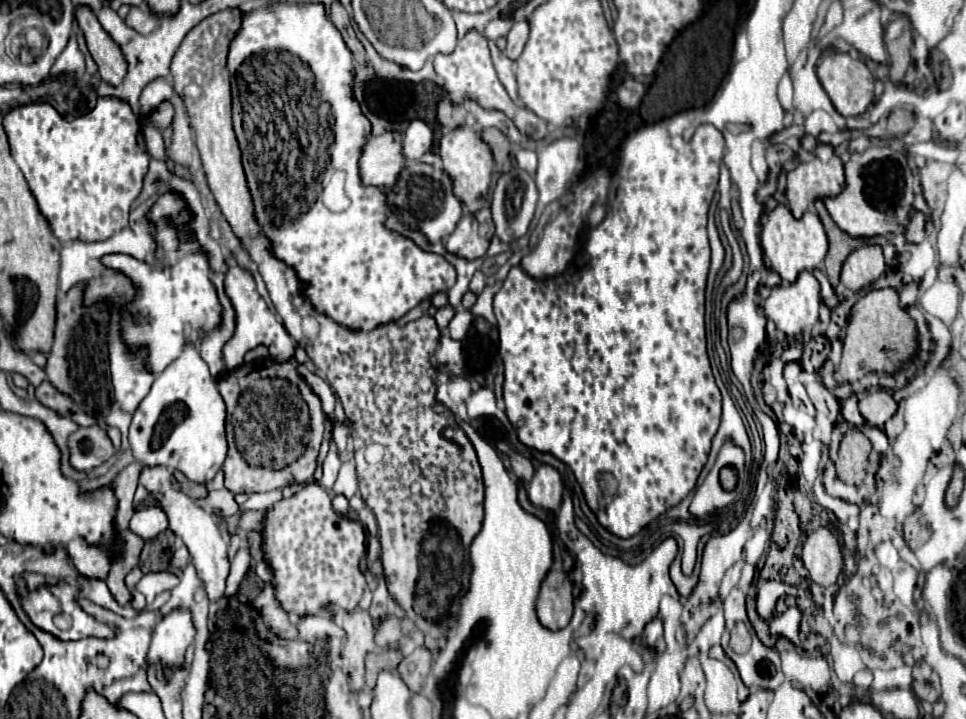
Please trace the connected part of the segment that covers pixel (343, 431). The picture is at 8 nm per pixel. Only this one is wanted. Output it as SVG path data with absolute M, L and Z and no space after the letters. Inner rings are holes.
M336 422L336 428L334 428L334 444L336 444L336 448L340 452L346 446L346 436L348 436L348 426L342 424L342 422Z

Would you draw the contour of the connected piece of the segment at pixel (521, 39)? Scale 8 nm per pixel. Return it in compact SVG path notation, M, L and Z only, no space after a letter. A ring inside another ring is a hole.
M524 20L524 22L514 24L512 30L508 32L508 46L506 46L504 54L506 54L512 62L516 62L518 56L522 54L522 50L524 50L526 40L528 40L528 22Z

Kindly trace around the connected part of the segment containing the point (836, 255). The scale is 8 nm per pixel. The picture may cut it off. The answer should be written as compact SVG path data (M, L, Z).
M816 200L814 206L816 206L816 212L818 212L818 216L820 216L820 220L822 220L824 228L826 228L826 236L828 236L828 242L830 242L830 248L828 248L828 254L826 254L824 264L826 264L826 274L828 274L830 284L832 284L832 288L836 288L838 286L840 268L842 268L846 256L854 248L858 248L862 244L862 240L860 238L850 238L846 232L838 230L838 226L828 216L822 200Z

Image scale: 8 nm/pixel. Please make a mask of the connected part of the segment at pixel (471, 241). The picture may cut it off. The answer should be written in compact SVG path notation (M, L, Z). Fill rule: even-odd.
M484 208L480 210L480 214L466 214L454 234L450 234L450 238L446 240L446 250L458 258L464 258L464 260L474 260L474 258L482 258L490 246L488 242L488 236L492 240L494 236L494 222L492 222L492 216L490 216L490 210ZM480 216L482 216L482 222L490 222L490 232L482 236L480 232Z

